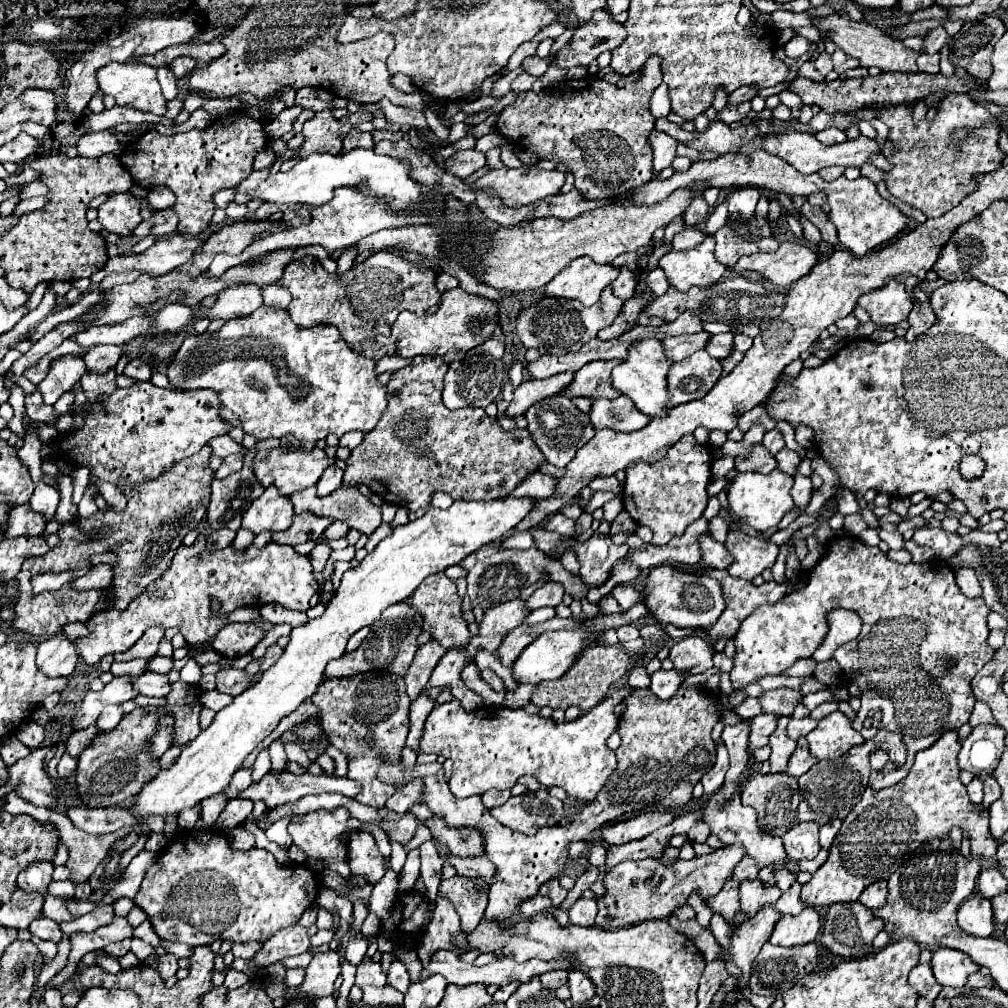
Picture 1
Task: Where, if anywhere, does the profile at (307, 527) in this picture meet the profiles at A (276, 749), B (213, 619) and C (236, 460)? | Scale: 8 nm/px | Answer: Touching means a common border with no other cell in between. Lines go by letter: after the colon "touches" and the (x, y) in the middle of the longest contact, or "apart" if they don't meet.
A: apart
B: touches (281, 543)
C: apart

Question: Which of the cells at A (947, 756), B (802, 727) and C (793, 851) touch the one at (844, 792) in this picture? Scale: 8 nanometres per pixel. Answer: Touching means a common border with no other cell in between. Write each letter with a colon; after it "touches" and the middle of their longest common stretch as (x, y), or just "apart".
A: touches (856, 802)
B: apart
C: touches (807, 821)

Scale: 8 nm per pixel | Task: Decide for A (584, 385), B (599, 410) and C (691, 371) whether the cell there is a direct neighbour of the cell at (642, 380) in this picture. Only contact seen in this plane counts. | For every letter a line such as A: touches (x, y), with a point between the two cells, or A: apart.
A: touches (611, 378)
B: touches (636, 406)
C: touches (667, 386)

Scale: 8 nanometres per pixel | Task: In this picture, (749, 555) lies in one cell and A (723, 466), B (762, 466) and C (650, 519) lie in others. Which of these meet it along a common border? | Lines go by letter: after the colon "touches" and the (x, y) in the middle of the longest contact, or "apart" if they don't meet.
A: apart
B: apart
C: apart

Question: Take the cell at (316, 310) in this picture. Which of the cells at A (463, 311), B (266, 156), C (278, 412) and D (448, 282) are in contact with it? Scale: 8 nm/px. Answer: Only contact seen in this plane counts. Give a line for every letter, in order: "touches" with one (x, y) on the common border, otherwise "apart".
A: touches (392, 326)
B: apart
C: touches (336, 329)
D: touches (436, 287)

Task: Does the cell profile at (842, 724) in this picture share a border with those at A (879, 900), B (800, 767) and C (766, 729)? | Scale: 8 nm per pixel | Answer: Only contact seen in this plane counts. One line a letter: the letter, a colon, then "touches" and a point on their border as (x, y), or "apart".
A: apart
B: touches (809, 749)
C: apart

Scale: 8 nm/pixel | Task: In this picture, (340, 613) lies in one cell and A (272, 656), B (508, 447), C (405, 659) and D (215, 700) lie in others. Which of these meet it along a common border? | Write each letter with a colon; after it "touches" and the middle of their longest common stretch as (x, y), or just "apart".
A: touches (273, 663)
B: touches (480, 500)
C: touches (385, 609)
D: touches (226, 705)

